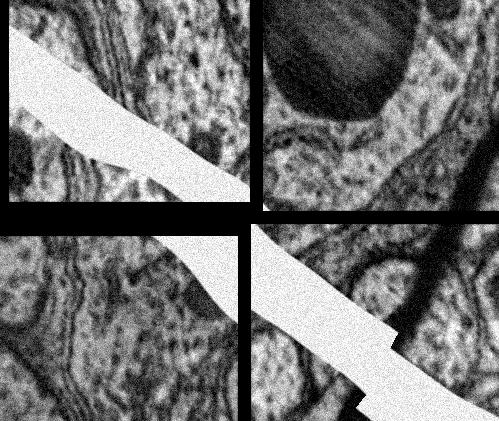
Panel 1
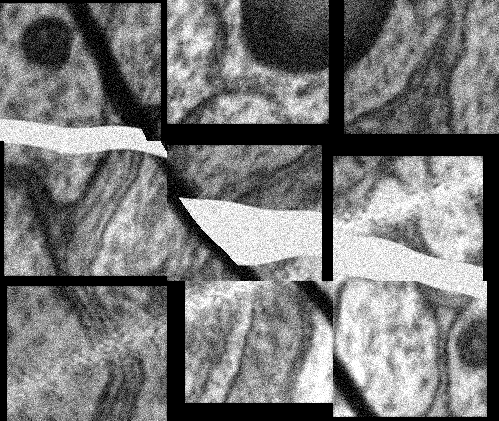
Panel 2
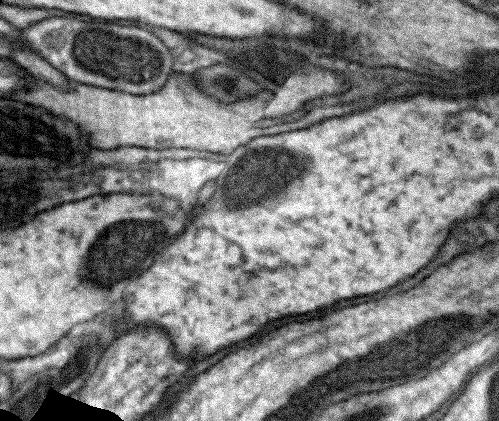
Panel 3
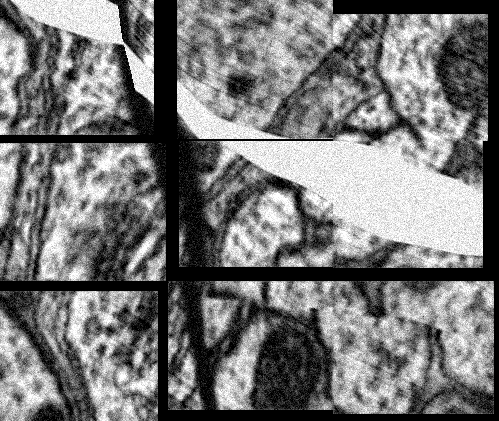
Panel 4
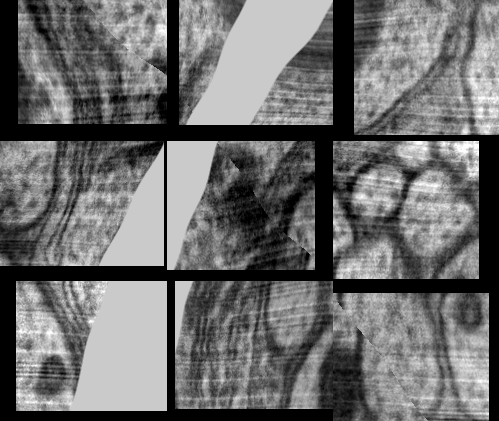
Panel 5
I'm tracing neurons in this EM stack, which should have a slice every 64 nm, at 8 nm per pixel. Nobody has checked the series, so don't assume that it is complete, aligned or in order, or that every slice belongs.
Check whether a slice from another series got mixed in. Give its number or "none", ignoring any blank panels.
3

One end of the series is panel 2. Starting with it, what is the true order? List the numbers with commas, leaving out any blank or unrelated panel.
2, 1, 5, 4

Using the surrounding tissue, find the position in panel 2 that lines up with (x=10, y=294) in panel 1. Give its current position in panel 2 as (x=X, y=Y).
(x=71, y=161)

